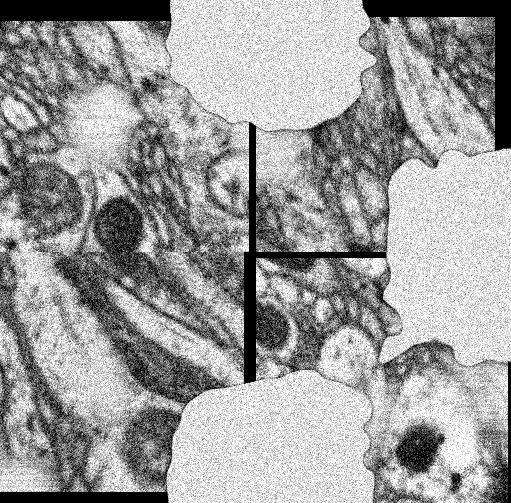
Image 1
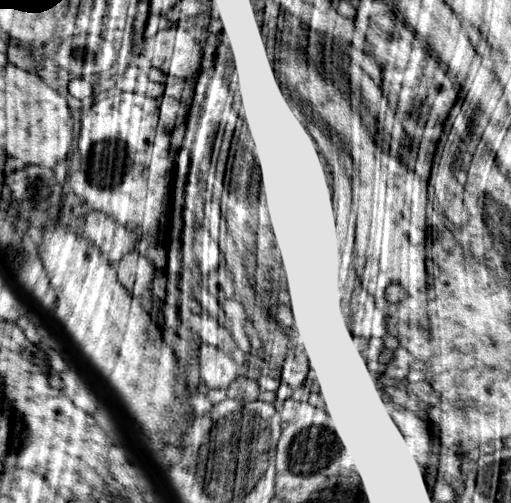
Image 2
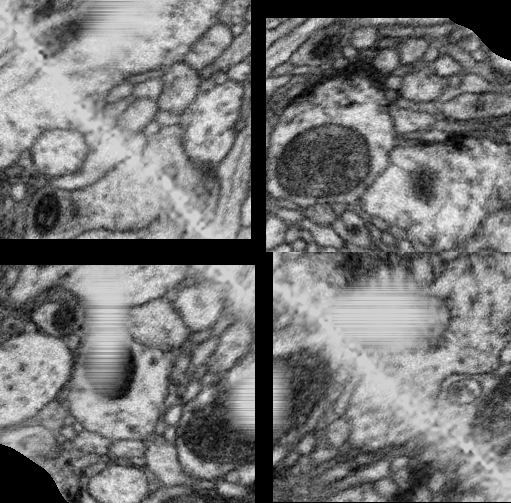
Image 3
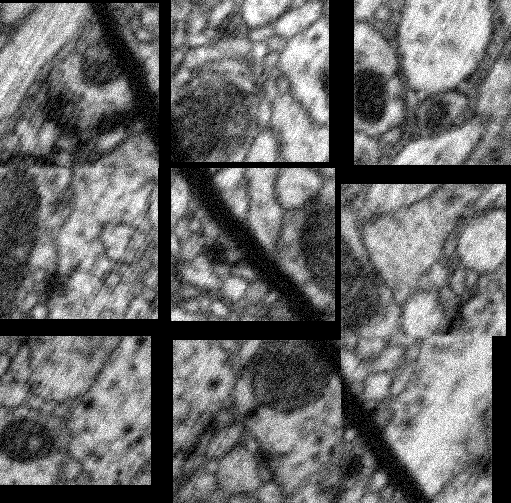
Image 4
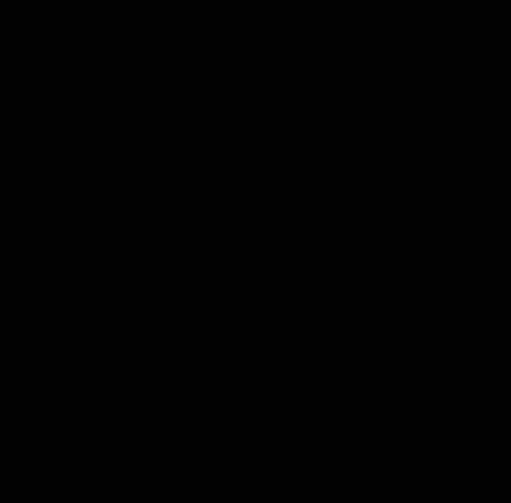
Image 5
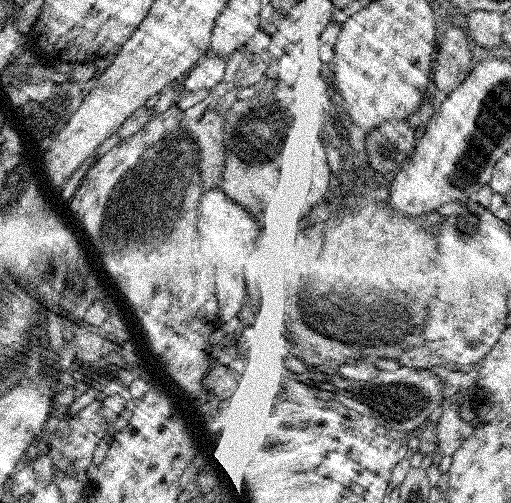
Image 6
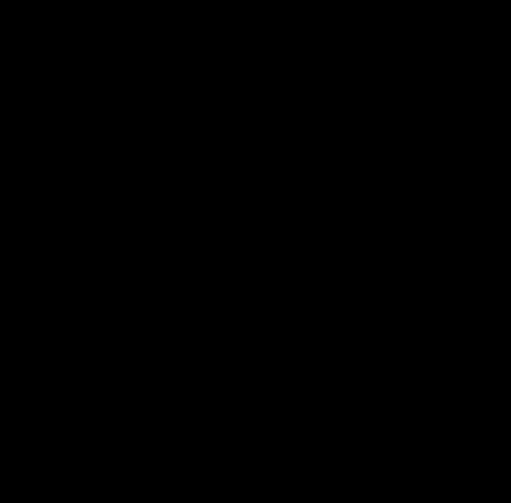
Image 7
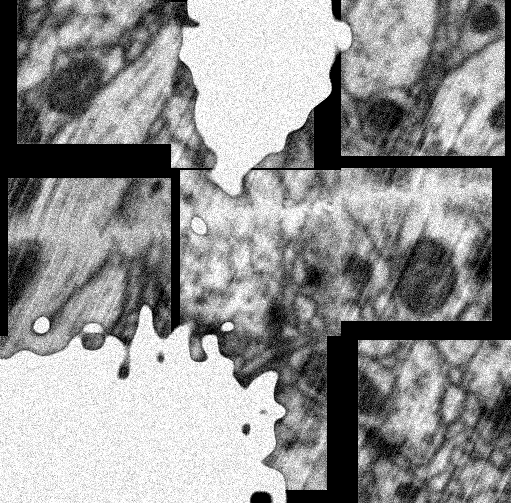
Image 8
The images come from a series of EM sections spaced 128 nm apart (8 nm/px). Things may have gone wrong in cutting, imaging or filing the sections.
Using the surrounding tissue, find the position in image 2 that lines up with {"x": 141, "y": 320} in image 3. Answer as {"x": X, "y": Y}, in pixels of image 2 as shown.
{"x": 108, "y": 214}

